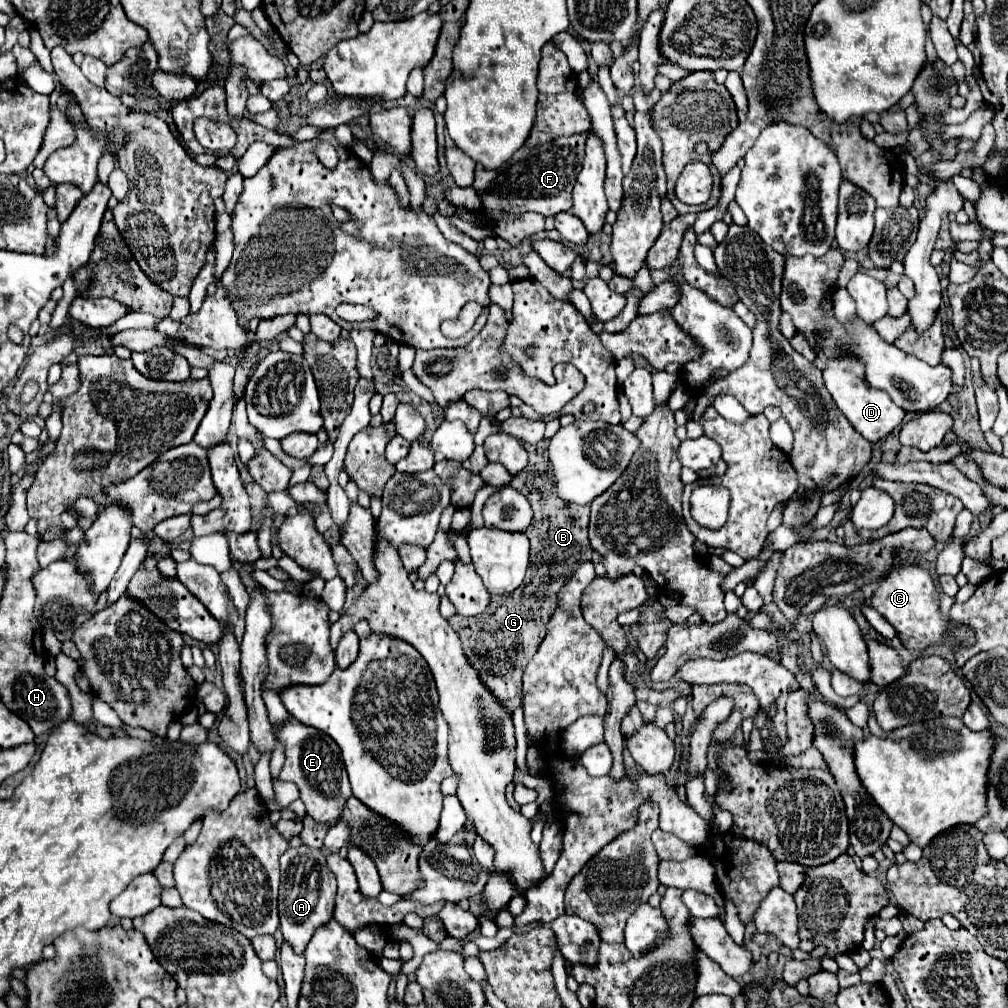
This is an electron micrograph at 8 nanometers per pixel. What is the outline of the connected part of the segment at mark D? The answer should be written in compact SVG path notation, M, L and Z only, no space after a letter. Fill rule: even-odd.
M828 359L828 367L824 369L824 383L826 389L830 389L830 395L836 401L838 409L846 415L846 419L854 425L854 429L870 443L878 442L888 433L892 433L894 427L898 427L906 415L906 411L902 411L896 403L892 403L886 391L872 389L866 383L862 363L858 363L858 359Z

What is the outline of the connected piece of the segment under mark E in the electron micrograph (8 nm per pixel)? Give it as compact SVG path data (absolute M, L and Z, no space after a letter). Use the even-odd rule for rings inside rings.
M290 717L280 727L280 739L286 745L286 763L280 771L282 781L292 781L300 789L300 799L306 805L306 813L324 825L334 825L340 821L346 801L352 797L348 783L348 773L342 761L340 747L322 731L302 725L298 719Z

